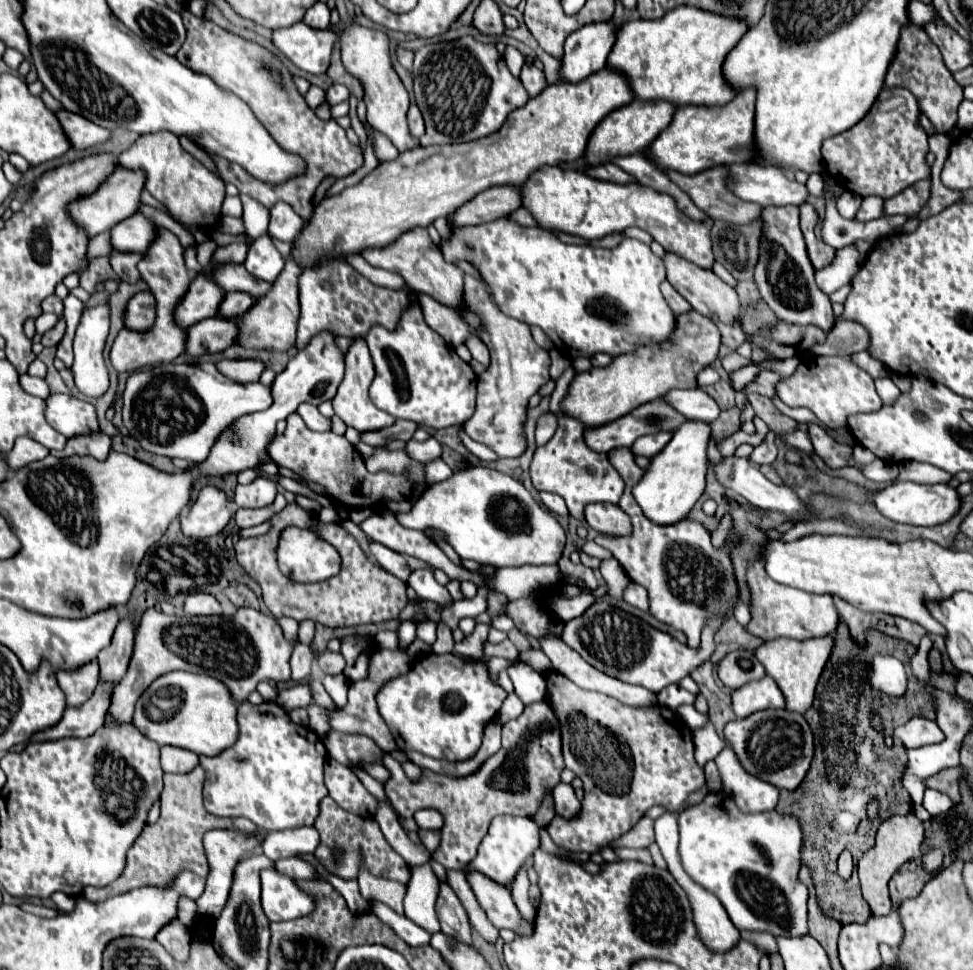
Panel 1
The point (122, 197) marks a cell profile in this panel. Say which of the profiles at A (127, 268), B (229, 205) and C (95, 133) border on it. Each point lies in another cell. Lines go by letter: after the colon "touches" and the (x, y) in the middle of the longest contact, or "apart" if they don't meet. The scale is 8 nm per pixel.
A: apart
B: apart
C: apart

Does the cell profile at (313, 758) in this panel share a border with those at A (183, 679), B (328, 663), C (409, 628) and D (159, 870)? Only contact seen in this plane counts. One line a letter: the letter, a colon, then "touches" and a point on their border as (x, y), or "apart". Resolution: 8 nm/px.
A: touches (234, 742)
B: apart
C: apart
D: touches (218, 814)

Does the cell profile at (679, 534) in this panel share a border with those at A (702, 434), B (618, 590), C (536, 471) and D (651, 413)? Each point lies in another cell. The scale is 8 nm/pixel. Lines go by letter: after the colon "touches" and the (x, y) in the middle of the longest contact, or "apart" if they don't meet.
A: touches (643, 511)
B: touches (623, 568)
C: touches (618, 475)
D: touches (618, 447)

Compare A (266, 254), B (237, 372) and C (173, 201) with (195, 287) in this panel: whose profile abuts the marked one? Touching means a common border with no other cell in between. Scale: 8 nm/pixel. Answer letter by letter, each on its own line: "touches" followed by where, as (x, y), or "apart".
A: apart
B: apart
C: apart

